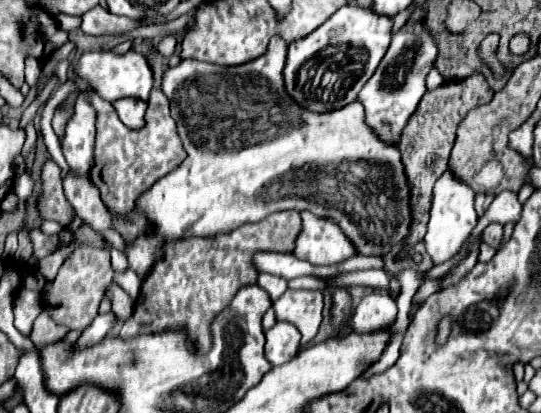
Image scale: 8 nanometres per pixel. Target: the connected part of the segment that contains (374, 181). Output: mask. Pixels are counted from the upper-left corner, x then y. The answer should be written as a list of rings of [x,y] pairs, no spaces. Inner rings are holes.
[[[272,38],[270,46],[266,50],[266,54],[262,54],[260,58],[240,64],[240,66],[218,66],[218,64],[210,64],[210,62],[202,62],[195,59],[182,60],[178,66],[167,67],[162,76],[162,92],[166,94],[168,102],[170,102],[170,110],[172,110],[172,118],[176,120],[176,126],[180,130],[180,138],[182,144],[188,152],[188,158],[170,174],[166,174],[164,178],[160,178],[140,200],[138,200],[138,208],[156,224],[156,234],[154,236],[140,236],[134,244],[126,246],[126,256],[130,262],[130,268],[140,276],[146,278],[148,272],[154,266],[156,254],[160,254],[162,246],[166,240],[180,240],[180,238],[190,238],[190,236],[214,236],[218,232],[230,232],[246,222],[260,222],[266,216],[280,212],[280,210],[298,210],[298,212],[312,212],[314,216],[324,216],[328,220],[336,220],[336,224],[340,224],[340,230],[344,232],[344,236],[348,236],[348,240],[352,240],[352,244],[356,244],[356,252],[364,254],[364,256],[384,256],[390,252],[392,246],[400,244],[402,240],[408,238],[410,232],[410,224],[412,224],[412,214],[410,214],[410,188],[408,188],[408,180],[406,180],[406,172],[404,172],[404,164],[400,160],[400,150],[398,146],[390,146],[384,144],[376,132],[372,130],[372,126],[366,124],[364,120],[364,106],[360,104],[360,100],[354,100],[352,104],[346,104],[344,108],[338,108],[336,112],[324,112],[324,114],[316,114],[316,112],[308,112],[306,108],[300,108],[300,104],[296,104],[296,100],[292,100],[292,96],[288,96],[288,92],[284,92],[284,64],[286,64],[286,44],[282,38]]]

